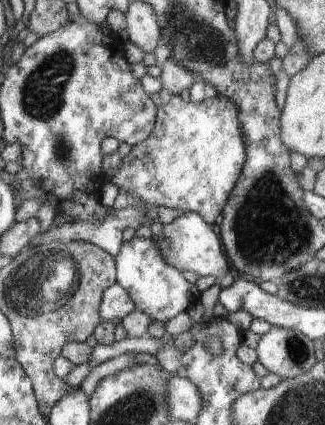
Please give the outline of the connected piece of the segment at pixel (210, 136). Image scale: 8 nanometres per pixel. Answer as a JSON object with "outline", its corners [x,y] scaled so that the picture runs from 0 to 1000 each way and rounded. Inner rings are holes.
{"outline":[[[668,221],[665,228],[600,245],[591,238],[569,240],[551,224],[529,224],[511,247],[483,254],[468,315],[403,344],[400,360],[375,369],[369,395],[338,416],[338,426],[437,478],[523,487],[566,501],[600,499],[652,529],[674,522],[683,492],[738,414],[757,369],[757,336],[735,294],[729,247],[711,233]]]}

